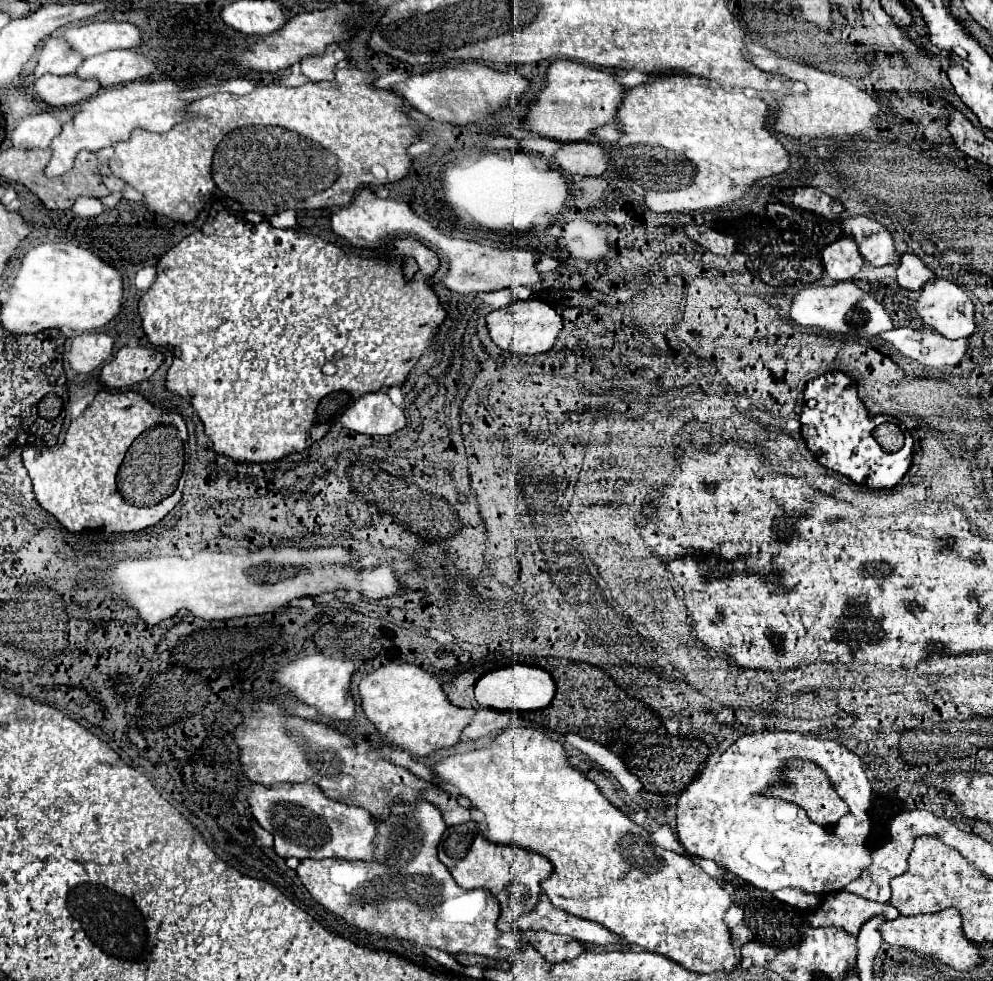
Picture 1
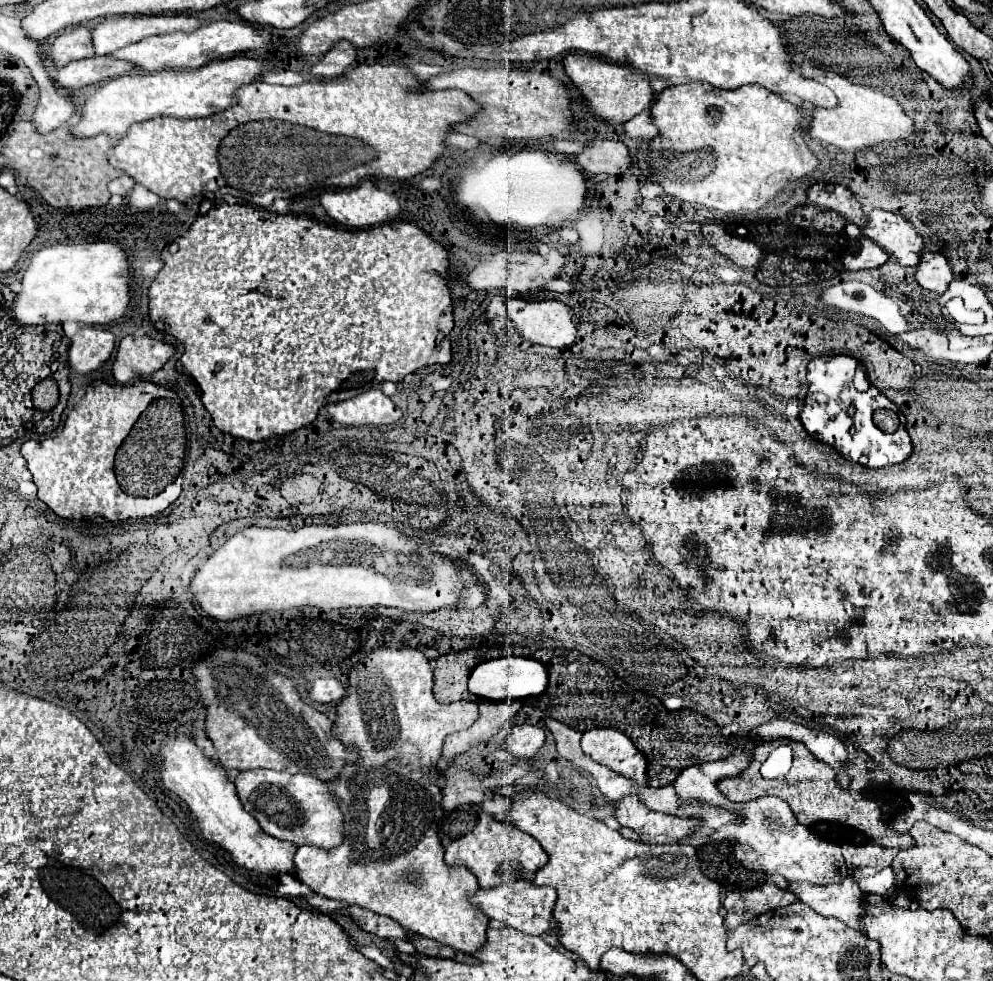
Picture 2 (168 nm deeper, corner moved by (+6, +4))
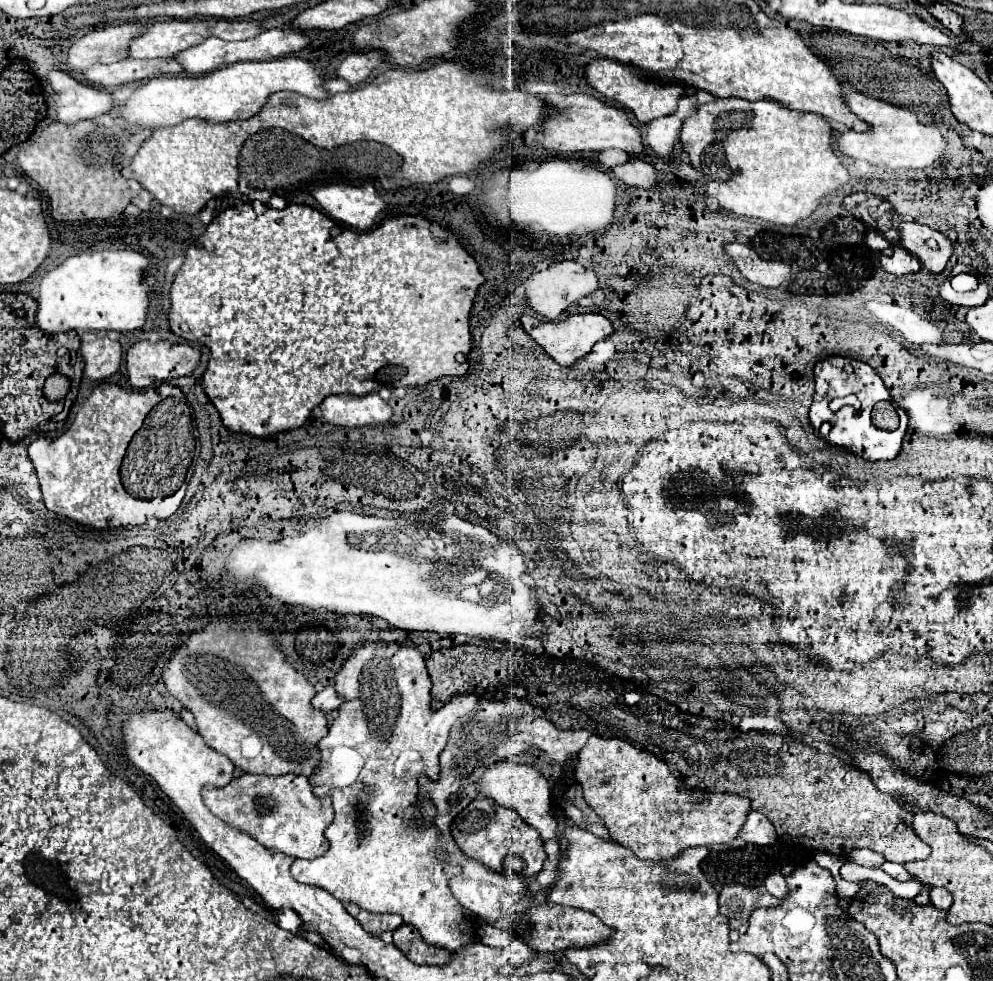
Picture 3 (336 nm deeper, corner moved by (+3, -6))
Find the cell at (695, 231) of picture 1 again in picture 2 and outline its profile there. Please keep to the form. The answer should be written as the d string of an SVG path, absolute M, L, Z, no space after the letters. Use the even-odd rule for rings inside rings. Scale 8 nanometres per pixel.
M703 225L703 235L725 257L729 257L733 263L741 267L757 267L765 259L765 253L753 241L743 237L733 237L719 225Z

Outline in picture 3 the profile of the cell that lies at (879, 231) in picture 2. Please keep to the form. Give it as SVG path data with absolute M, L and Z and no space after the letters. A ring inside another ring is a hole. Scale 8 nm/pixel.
M898 223L900 243L906 251L912 251L928 273L942 273L952 255L952 245L940 231L934 231L920 223Z

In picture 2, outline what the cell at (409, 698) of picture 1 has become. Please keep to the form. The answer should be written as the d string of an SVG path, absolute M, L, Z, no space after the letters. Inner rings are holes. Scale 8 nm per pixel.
M379 647L375 651L371 651L369 655L365 655L355 667L351 667L349 671L349 689L347 689L347 695L337 703L337 711L335 711L335 721L333 721L333 735L349 749L357 749L359 751L359 759L351 765L345 765L343 771L339 773L337 779L329 781L329 793L331 797L339 803L341 807L341 813L343 813L343 843L335 849L321 849L321 847L313 847L313 845L305 845L305 847L299 847L297 853L295 853L295 867L297 867L297 877L299 881L303 881L305 885L309 885L309 889L313 889L315 893L323 895L323 897L329 897L329 899L339 899L339 901L345 901L347 905L361 905L373 913L379 913L379 915L387 915L395 921L399 921L399 925L411 933L417 933L417 935L423 935L423 937L429 937L429 939L435 939L443 945L449 945L457 951L463 951L463 953L473 953L477 951L483 941L485 941L485 931L487 931L487 923L489 923L489 917L485 917L485 913L481 913L481 909L477 905L473 905L469 901L469 895L477 891L477 877L473 877L473 873L463 867L463 865L455 865L455 867L449 867L443 859L443 845L439 841L439 835L437 835L437 821L441 819L443 815L443 809L441 809L441 787L439 787L439 775L437 775L437 761L441 757L441 747L443 747L443 741L449 733L455 733L455 731L461 731L461 729L467 729L475 723L475 719L479 717L477 713L477 703L475 701L455 701L455 703L449 703L449 705L443 705L439 701L435 701L433 697L433 671L431 671L431 665L429 665L429 659L419 651L419 649L413 649L413 647L401 647L401 649L391 649L391 647Z

